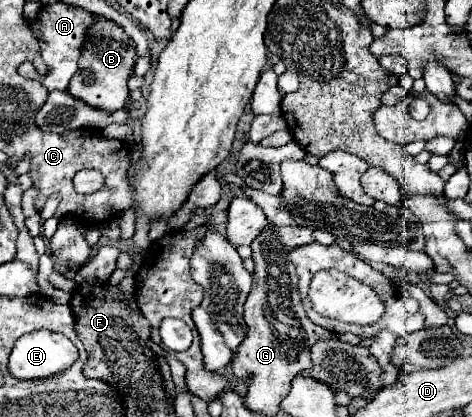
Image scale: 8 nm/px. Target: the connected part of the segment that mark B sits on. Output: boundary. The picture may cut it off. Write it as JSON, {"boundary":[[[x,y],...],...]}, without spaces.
{"boundary":[[[98,16],[96,22],[90,26],[82,54],[80,64],[86,68],[80,68],[74,78],[70,80],[70,94],[94,108],[102,108],[106,112],[114,112],[124,108],[124,102],[128,98],[128,78],[134,74],[136,64],[136,44],[132,38],[124,32],[124,28],[112,20],[106,20],[104,16]]]}

